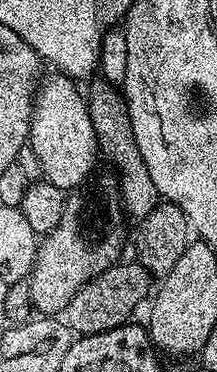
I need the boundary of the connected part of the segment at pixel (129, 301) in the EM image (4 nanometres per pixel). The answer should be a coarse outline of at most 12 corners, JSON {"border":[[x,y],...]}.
{"border":[[120,261],[77,291],[63,312],[74,334],[126,324],[152,274]]}

